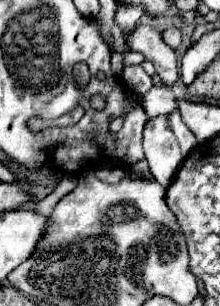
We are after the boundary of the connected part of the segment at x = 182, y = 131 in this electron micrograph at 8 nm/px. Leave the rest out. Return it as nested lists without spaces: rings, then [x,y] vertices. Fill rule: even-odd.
[[[178,111],[170,115],[170,127],[172,127],[172,131],[174,131],[174,135],[176,135],[178,143],[180,143],[182,153],[184,153],[184,155],[188,155],[188,153],[190,153],[190,149],[194,149],[194,147],[198,145],[198,141],[196,141],[196,137],[192,135],[192,131],[182,123],[182,119],[180,119],[180,113],[178,113]]]

